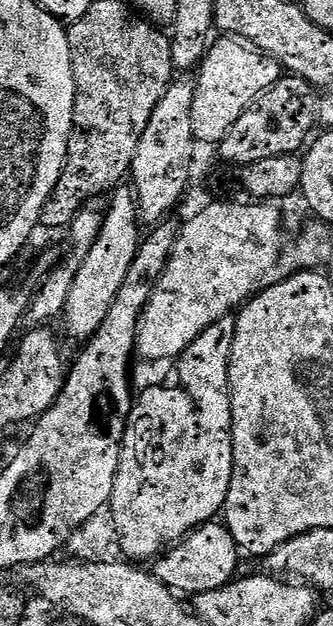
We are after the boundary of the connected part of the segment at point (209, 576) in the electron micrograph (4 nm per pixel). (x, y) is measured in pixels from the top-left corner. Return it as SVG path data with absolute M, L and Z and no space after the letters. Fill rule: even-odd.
M213 521L189 531L183 539L167 548L155 560L154 575L172 592L195 597L222 589L237 578L239 571L236 570L240 567L240 559L242 560L242 552L230 529L223 522Z

